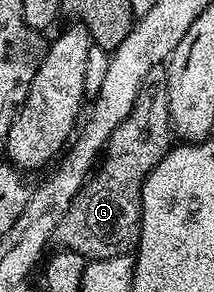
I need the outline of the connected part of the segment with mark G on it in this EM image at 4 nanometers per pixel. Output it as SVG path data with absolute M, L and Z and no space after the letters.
M161 65L154 67L144 78L131 112L106 143L96 167L99 175L94 173L87 178L71 207L59 221L53 242L58 242L59 248L80 253L87 261L131 254L138 246L142 228L144 181L170 151L174 138L166 92L166 69Z

